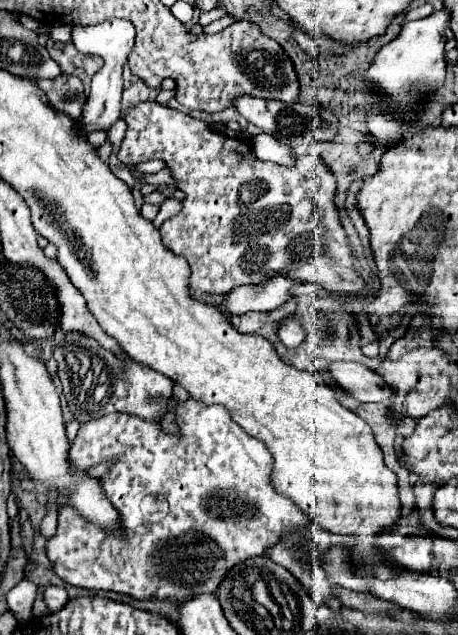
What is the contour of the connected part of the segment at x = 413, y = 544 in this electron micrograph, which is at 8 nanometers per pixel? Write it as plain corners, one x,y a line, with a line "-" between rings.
388,533
388,537
380,537
380,545
392,549
392,557
396,557
400,567
412,571
430,571
432,561
432,537
424,533

